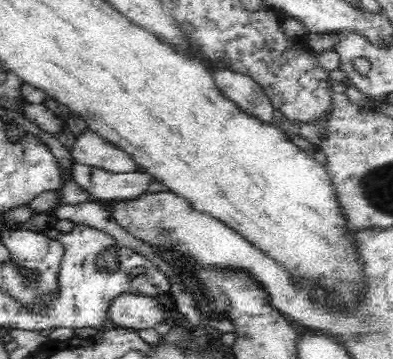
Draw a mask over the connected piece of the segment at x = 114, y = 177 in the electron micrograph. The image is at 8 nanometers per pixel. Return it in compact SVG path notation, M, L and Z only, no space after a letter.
M71 164L71 180L99 201L127 201L139 197L153 180L139 171L114 174L107 170Z

